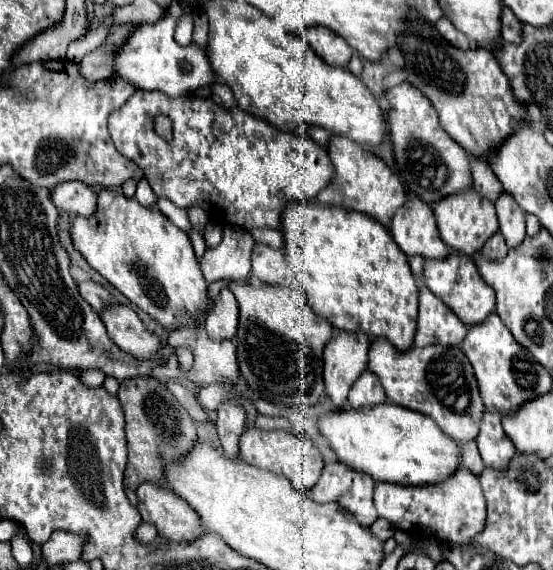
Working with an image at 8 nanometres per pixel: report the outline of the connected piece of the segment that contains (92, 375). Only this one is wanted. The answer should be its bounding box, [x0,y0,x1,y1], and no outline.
[78,370,104,388]

